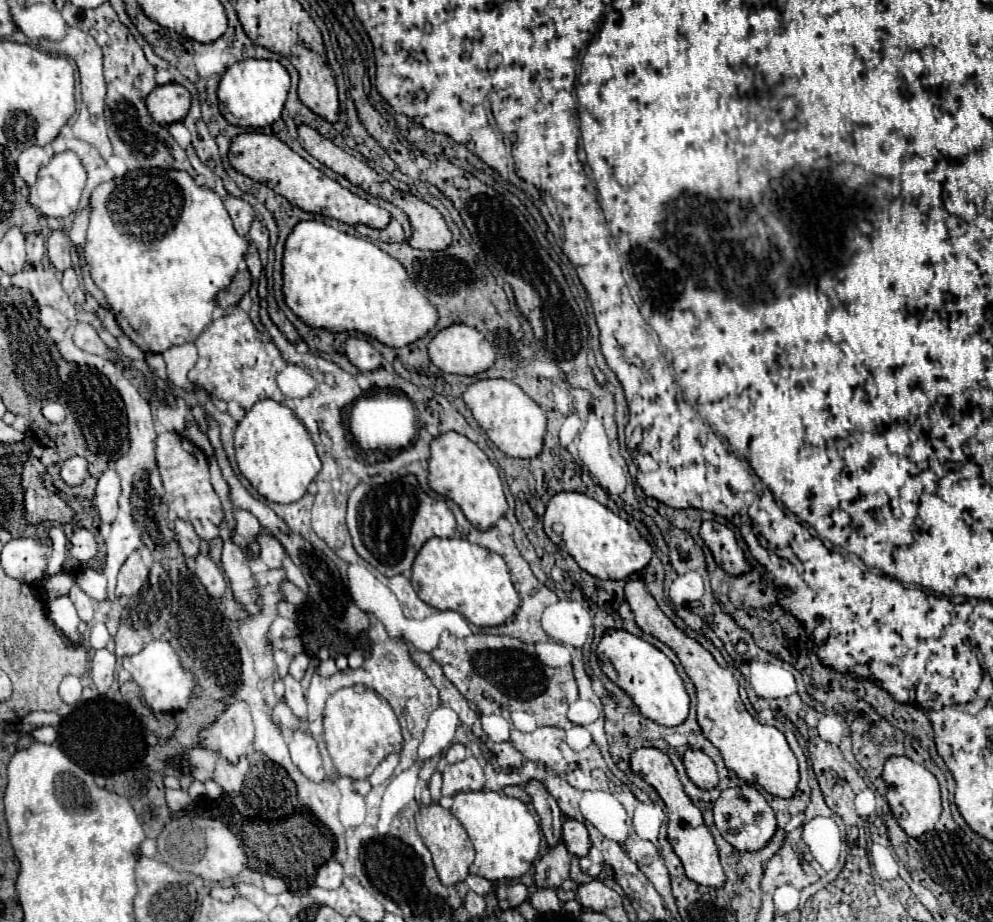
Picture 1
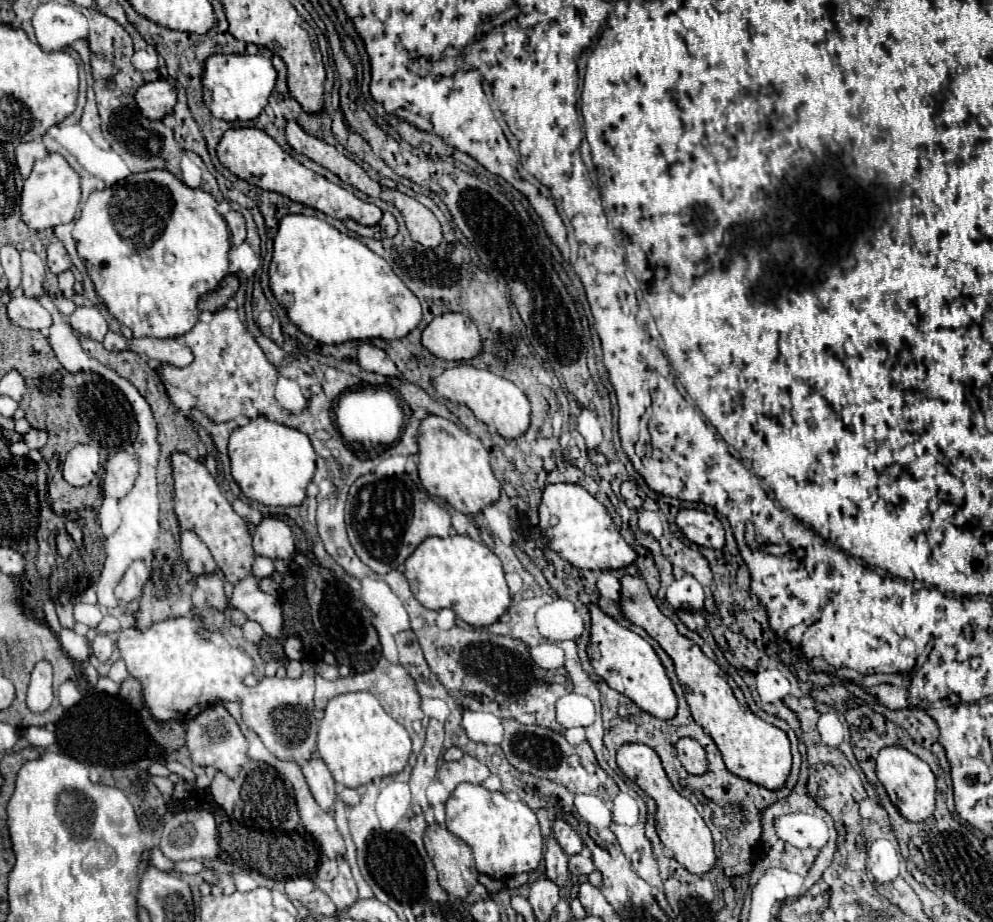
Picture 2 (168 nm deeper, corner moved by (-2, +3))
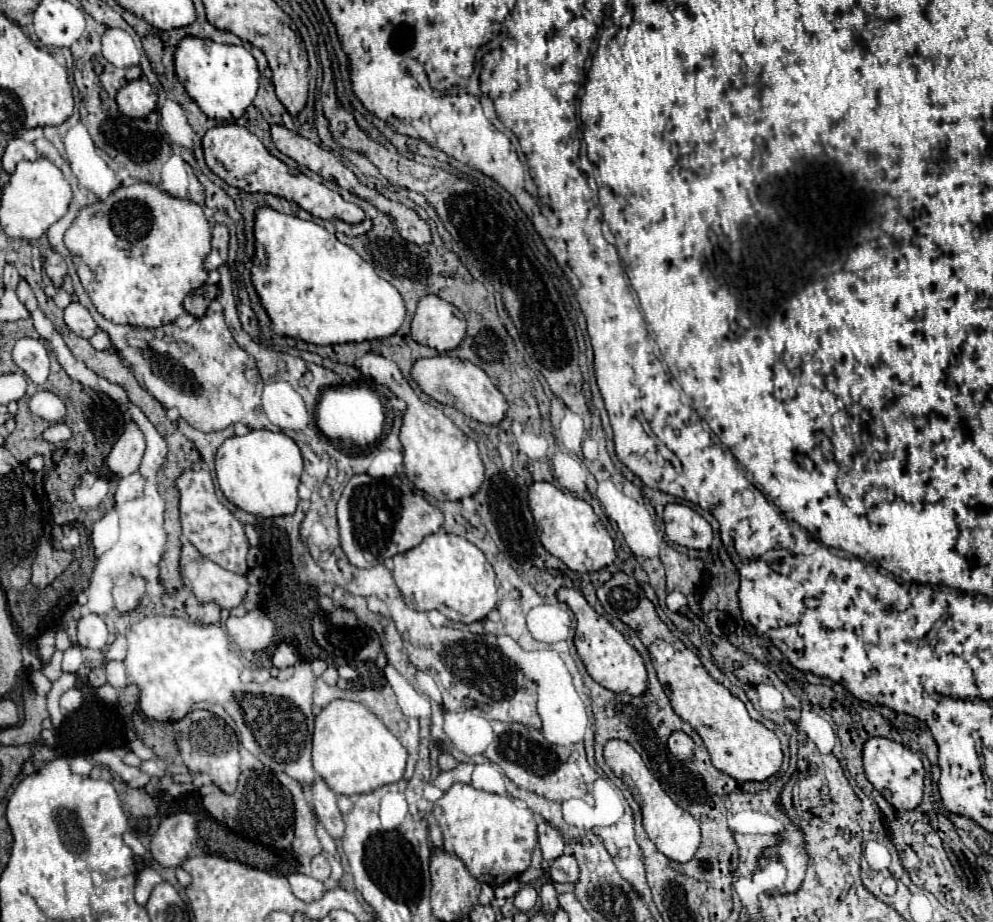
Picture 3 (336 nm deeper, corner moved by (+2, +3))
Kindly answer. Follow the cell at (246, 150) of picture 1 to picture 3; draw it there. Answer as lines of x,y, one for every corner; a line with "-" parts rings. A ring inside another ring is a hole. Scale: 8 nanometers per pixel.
227,124
227,126
215,126
207,130
203,136
203,156
207,168
213,174
217,174
229,186
235,186
239,190
263,192
263,194
273,194
273,196
293,200
311,216
323,220
343,220
349,224
359,224
365,218
365,212
359,206
345,202
337,192
325,188
323,184
313,182
311,178
307,178
297,170
289,172
289,168
283,162
279,162
275,156
271,156
269,150
261,144
261,140
243,126

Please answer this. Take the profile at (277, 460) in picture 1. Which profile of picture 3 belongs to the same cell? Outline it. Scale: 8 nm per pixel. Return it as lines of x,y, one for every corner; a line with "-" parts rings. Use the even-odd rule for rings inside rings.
249,430
245,436
233,436
225,440
217,450
215,472
225,498
249,514
277,518
291,516
297,508
297,486
303,472
303,458
297,444
283,432

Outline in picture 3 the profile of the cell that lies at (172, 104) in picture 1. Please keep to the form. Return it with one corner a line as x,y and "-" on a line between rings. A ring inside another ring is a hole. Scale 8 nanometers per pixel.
137,78
121,86
115,100
121,114
131,118
145,118
155,110
157,90
145,78

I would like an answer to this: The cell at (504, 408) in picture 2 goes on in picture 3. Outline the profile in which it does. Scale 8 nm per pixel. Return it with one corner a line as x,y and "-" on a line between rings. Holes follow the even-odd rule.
433,356
433,358
419,358
411,368
411,378
419,384
419,388
435,398
441,404
453,406
465,416
479,420
483,424
499,424
507,412
505,396
495,388
489,376
475,364
461,360
457,356

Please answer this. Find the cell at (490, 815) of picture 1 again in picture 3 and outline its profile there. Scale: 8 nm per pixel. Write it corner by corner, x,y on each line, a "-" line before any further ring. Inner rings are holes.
453,784
433,804
433,816
443,832
445,850
463,860
471,876
489,886
501,886
531,864
531,854
537,844
537,826
531,808
519,800
477,790
471,784

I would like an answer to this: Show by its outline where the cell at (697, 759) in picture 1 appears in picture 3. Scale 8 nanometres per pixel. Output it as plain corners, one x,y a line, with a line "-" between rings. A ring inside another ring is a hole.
673,732
669,736
669,752
677,760
683,762
683,760
693,758
693,748
695,748
695,744
693,744
693,740
685,732

